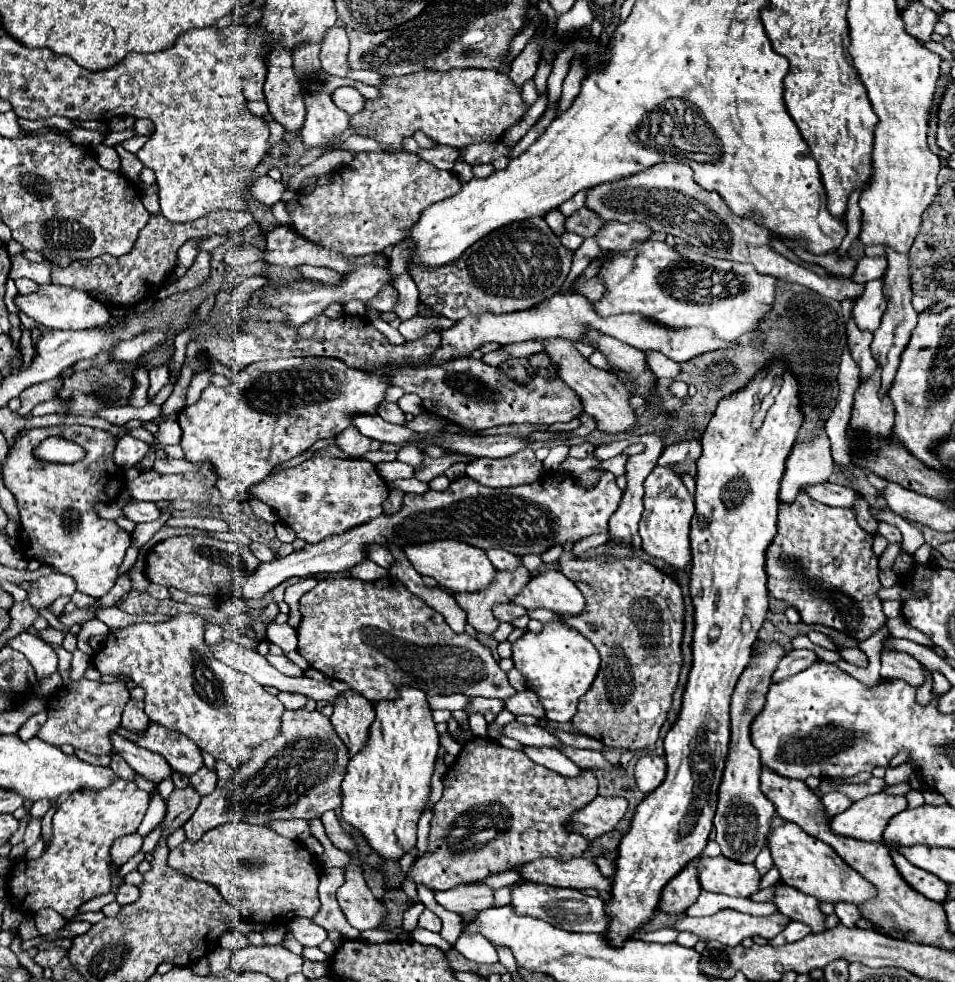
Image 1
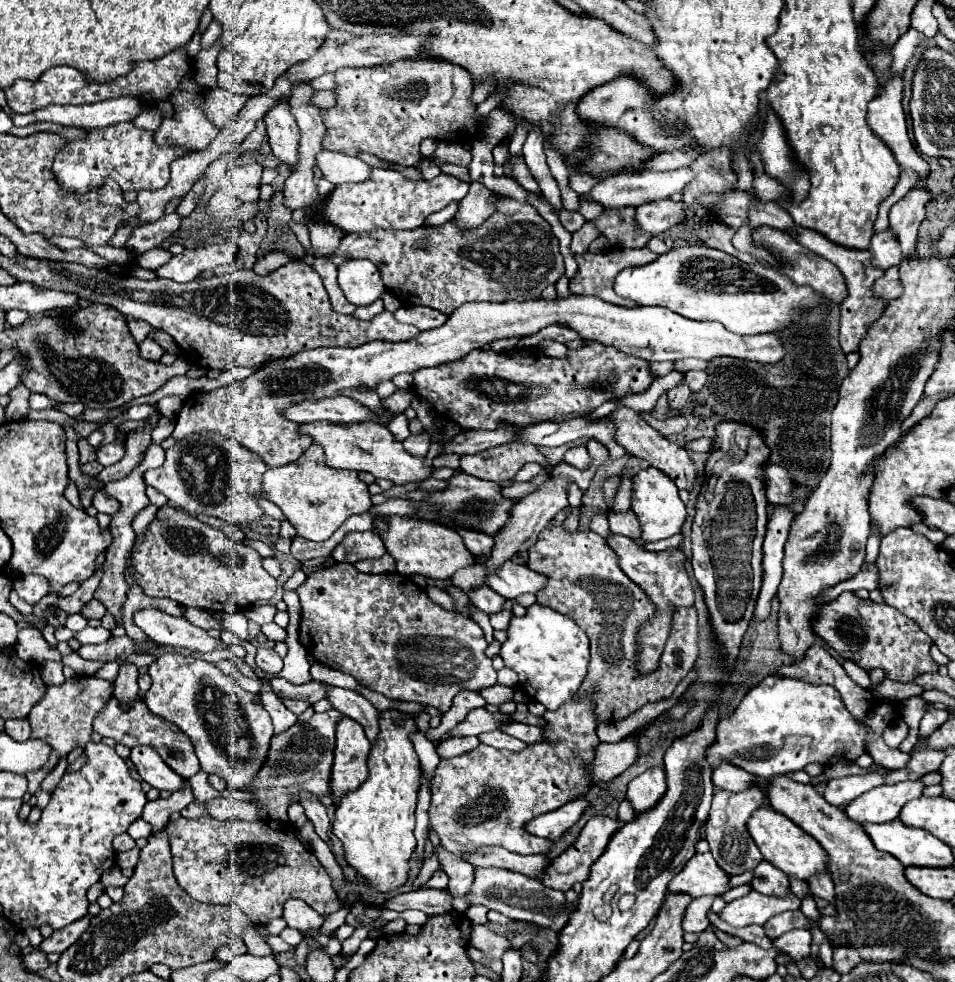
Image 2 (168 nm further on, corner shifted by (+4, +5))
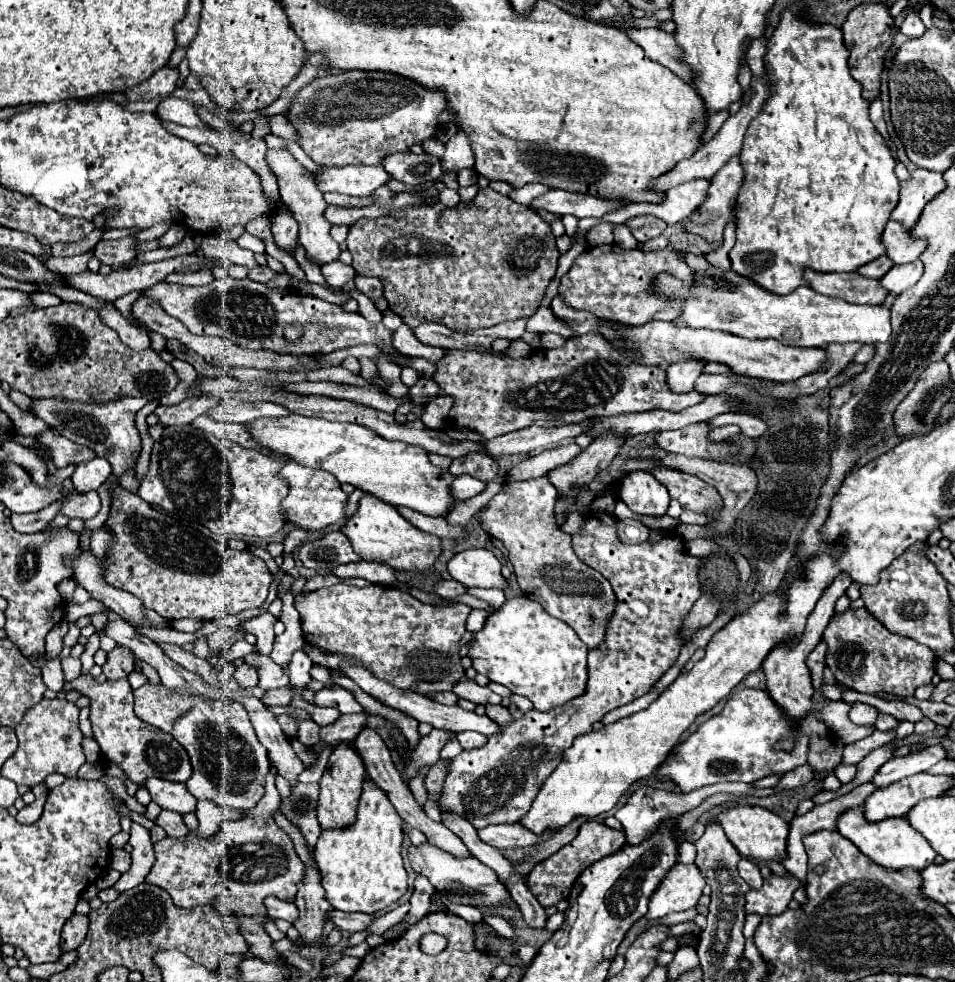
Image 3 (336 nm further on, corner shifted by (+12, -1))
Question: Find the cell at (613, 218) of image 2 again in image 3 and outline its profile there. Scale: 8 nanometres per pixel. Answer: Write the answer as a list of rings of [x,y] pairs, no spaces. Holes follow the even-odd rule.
[[[642,214],[642,216],[630,218],[630,220],[626,222],[626,226],[630,228],[632,236],[634,236],[640,244],[644,244],[644,242],[650,240],[650,238],[660,236],[660,234],[668,228],[668,224],[666,224],[664,220],[660,220],[658,216],[652,216],[652,214]]]

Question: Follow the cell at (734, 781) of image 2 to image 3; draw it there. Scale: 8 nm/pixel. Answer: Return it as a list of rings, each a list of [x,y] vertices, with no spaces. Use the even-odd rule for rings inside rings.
[[[714,784],[714,786],[706,786],[700,790],[692,790],[690,794],[682,794],[682,792],[666,792],[666,790],[654,790],[650,786],[640,786],[626,802],[624,808],[620,808],[614,816],[620,820],[622,824],[622,832],[626,834],[626,842],[628,844],[640,844],[644,838],[648,838],[648,834],[652,834],[652,830],[656,830],[656,826],[660,826],[660,822],[664,822],[664,818],[678,818],[680,814],[700,806],[700,802],[716,792],[736,792],[736,794],[744,794],[748,790],[754,790],[750,784]]]

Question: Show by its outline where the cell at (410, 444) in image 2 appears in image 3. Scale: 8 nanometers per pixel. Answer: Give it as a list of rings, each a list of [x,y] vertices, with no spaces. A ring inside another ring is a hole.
[[[438,396],[438,398],[434,398],[432,402],[426,404],[424,414],[422,414],[422,422],[432,430],[438,428],[436,422],[440,422],[440,428],[444,428],[446,420],[448,420],[448,410],[452,408],[452,404],[454,404],[454,396]]]

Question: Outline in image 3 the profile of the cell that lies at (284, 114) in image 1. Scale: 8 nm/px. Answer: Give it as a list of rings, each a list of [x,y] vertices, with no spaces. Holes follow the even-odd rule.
[[[282,148],[280,150],[268,150],[266,160],[278,178],[282,202],[288,206],[288,210],[292,210],[292,216],[300,224],[300,246],[306,250],[306,256],[318,266],[328,264],[328,262],[336,262],[340,256],[340,246],[330,236],[332,224],[324,218],[324,210],[328,204],[324,200],[324,194],[318,190],[318,186],[308,176],[308,170],[288,150],[282,150]]]

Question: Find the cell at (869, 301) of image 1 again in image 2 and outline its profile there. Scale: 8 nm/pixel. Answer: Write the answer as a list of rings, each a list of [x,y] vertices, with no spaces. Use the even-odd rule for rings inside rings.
[[[892,266],[884,272],[880,280],[876,280],[876,284],[872,286],[872,296],[880,296],[880,300],[888,304],[890,300],[896,300],[896,296],[900,294],[902,294],[902,286],[898,282],[898,266]]]

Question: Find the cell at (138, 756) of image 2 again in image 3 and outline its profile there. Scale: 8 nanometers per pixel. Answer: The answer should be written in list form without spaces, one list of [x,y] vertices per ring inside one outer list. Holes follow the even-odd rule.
[[[148,778],[146,790],[150,792],[152,802],[156,802],[164,810],[172,810],[178,814],[188,814],[196,810],[196,798],[186,790],[184,784],[160,778]]]

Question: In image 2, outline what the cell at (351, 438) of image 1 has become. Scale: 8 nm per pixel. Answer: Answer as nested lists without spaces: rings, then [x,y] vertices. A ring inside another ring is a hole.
[[[302,424],[300,432],[310,434],[316,444],[320,444],[326,452],[326,462],[332,468],[352,468],[352,470],[364,470],[372,472],[376,478],[388,478],[394,484],[406,484],[406,482],[422,482],[430,478],[432,468],[424,464],[422,458],[410,456],[402,442],[394,440],[390,430],[380,424]]]

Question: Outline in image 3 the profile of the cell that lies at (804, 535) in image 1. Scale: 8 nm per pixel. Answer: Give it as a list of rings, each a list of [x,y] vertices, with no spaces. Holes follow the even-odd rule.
[[[866,608],[846,610],[834,616],[824,632],[824,642],[828,644],[826,666],[832,670],[834,678],[856,692],[866,692],[882,698],[884,694],[908,698],[914,696],[918,686],[930,684],[934,672],[936,654],[916,640],[892,634],[876,618],[868,614]]]

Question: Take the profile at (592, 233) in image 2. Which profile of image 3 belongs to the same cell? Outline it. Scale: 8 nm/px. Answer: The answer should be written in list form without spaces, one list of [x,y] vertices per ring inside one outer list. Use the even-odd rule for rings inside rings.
[[[600,222],[598,226],[594,226],[592,230],[588,230],[586,238],[590,242],[590,246],[598,246],[598,244],[608,244],[608,242],[614,242],[614,224],[608,224],[608,222]]]

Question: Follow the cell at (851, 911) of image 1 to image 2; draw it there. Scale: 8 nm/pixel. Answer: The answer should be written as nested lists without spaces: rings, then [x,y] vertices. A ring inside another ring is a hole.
[[[824,874],[814,876],[814,878],[808,880],[808,884],[810,884],[810,890],[812,890],[814,896],[820,896],[820,898],[824,898],[824,900],[828,900],[828,902],[836,900],[834,884],[832,884],[832,880],[830,880],[828,876],[824,876]]]

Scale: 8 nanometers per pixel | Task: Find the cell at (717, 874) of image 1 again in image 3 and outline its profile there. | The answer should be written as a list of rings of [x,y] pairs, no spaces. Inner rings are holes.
[[[676,864],[668,872],[670,874],[664,874],[664,878],[660,880],[660,888],[656,888],[656,894],[652,894],[648,902],[648,912],[644,914],[646,920],[694,908],[698,898],[702,896],[702,888],[706,882],[694,864]]]

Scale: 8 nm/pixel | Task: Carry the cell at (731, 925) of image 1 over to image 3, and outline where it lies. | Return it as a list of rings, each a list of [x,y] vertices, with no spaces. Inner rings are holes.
[[[772,874],[768,880],[764,880],[760,890],[750,890],[746,894],[746,912],[756,912],[760,916],[782,914],[788,908],[788,902],[792,900],[792,892],[798,886],[800,880],[792,878],[792,874]]]

